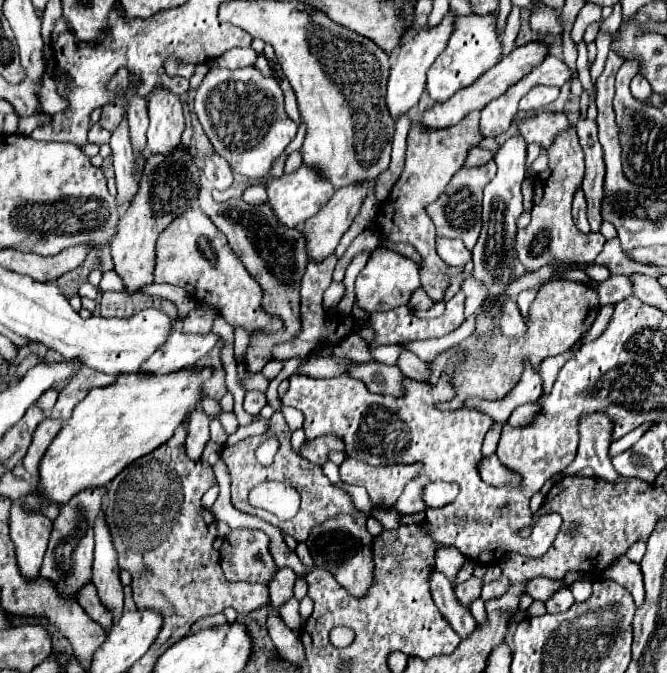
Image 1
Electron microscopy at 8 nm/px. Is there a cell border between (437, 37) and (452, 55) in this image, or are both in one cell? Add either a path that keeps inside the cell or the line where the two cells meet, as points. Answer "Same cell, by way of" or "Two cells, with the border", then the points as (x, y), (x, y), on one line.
Two cells, with the border (424, 90), (428, 69), (431, 68), (433, 62), (446, 48), (452, 32), (452, 21), (455, 21), (456, 16)

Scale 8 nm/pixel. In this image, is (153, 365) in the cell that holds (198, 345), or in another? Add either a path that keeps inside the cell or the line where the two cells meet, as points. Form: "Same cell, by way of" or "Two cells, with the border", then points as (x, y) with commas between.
Same cell, by way of (176, 349), (159, 362)

